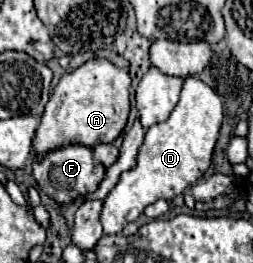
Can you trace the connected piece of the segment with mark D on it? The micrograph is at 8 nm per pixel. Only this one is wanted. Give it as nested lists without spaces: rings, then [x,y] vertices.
[[[190,76],[170,118],[146,130],[146,138],[136,154],[136,166],[122,172],[118,184],[104,200],[100,222],[104,234],[120,234],[128,222],[134,222],[142,210],[164,198],[172,200],[186,188],[194,186],[212,162],[212,150],[222,126],[222,100],[200,78]]]

